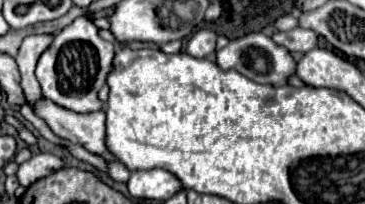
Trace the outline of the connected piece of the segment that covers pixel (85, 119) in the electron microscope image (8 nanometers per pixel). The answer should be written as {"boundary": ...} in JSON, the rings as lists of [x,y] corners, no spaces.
{"boundary":[[[43,99],[35,105],[35,115],[39,115],[61,139],[81,145],[105,161],[115,161],[113,153],[105,147],[105,111],[73,113],[49,99]]]}

